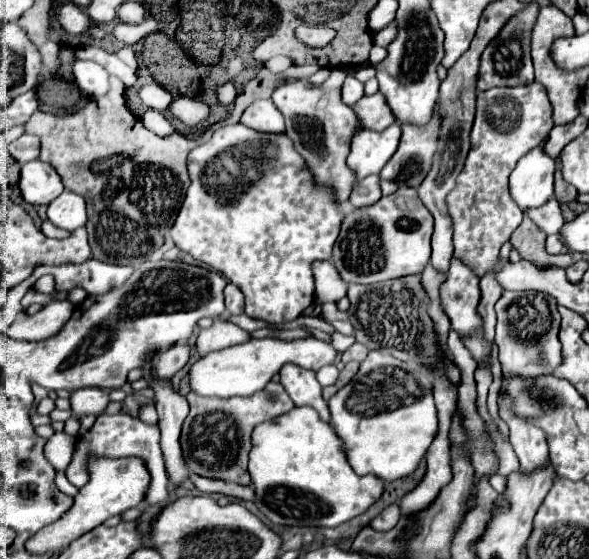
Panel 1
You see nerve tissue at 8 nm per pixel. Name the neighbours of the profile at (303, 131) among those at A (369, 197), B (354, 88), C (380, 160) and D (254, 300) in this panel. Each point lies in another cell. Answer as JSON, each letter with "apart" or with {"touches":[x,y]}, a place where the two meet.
{"A":{"touches":[350,192]},"B":{"touches":[340,92]},"C":{"touches":[349,153]},"D":{"touches":[310,172]}}

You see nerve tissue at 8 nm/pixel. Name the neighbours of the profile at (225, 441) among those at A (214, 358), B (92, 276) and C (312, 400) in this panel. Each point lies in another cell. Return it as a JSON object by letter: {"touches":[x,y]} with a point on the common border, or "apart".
{"A":{"touches":[230,396]},"B":"apart","C":{"touches":[287,393]}}

